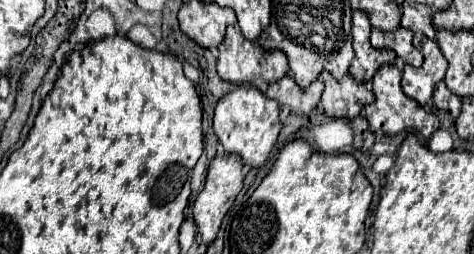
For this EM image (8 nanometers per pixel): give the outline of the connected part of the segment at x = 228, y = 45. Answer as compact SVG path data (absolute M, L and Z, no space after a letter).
M230 25L226 29L226 39L218 47L218 75L224 81L242 85L254 83L260 77L260 61L264 51L258 43L248 41L238 27Z

